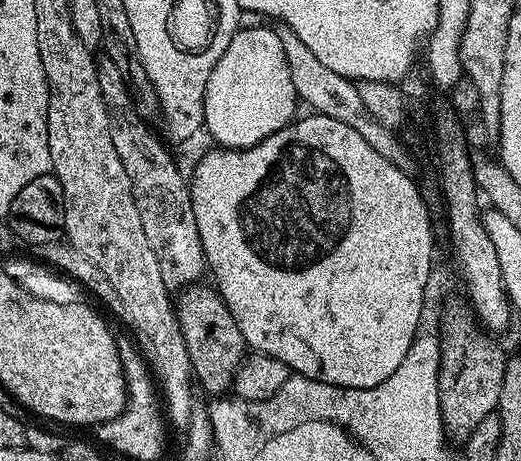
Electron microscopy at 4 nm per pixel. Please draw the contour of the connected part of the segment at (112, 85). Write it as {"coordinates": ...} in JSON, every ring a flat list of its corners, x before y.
{"coordinates":[[102,58,97,61,97,65,100,98,104,98,108,110,112,146,116,146,120,162,124,162,124,170,128,170,128,182,132,182,132,198,136,198,136,210,140,214,148,246,152,246,152,251,160,262,164,286,171,290,183,290,199,283,208,272,204,246,200,242,200,230,196,230,196,214,192,210,187,177,182,177,177,162,170,157,169,150,150,129,151,121,140,114,134,94,116,62]]}

